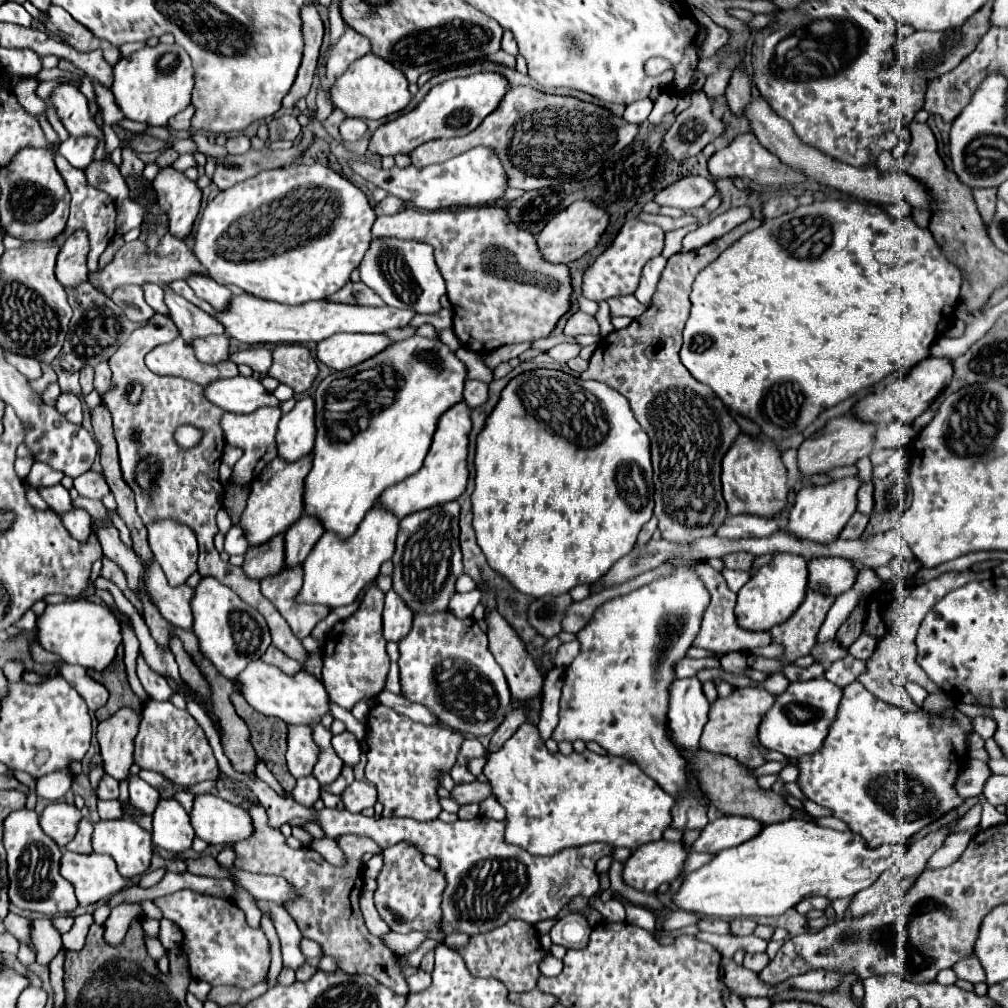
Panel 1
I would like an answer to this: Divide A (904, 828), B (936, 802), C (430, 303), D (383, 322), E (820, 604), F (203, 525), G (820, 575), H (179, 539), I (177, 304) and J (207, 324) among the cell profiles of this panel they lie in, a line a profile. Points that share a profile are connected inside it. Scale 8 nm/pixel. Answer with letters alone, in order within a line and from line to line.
A B
C
D
E
F
G
H
I J

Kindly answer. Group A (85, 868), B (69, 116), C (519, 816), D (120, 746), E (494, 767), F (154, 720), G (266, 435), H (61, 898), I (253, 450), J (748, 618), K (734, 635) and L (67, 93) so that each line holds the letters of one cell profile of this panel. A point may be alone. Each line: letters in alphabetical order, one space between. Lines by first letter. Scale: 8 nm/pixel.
A
B L
C E
D
F
G I
H
J
K

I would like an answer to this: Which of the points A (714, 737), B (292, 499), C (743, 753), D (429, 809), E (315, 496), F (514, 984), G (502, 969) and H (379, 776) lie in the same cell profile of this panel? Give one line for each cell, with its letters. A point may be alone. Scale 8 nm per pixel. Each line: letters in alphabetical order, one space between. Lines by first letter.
A C
B
D H
E
F G

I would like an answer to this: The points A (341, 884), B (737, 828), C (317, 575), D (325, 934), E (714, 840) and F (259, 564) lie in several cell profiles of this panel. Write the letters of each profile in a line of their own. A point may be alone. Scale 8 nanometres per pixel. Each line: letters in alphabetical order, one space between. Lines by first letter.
A D
B E
C
F

